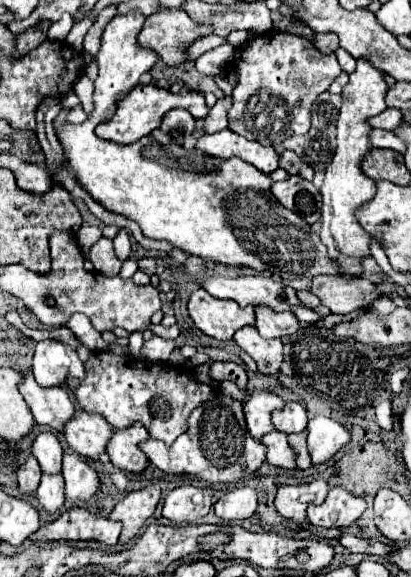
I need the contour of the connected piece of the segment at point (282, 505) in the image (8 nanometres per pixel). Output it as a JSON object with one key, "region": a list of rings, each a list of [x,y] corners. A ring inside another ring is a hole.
{"region":[[[316,478],[310,484],[302,484],[302,486],[280,486],[276,500],[274,500],[274,506],[282,518],[292,520],[298,528],[310,530],[318,538],[338,540],[342,536],[342,530],[326,534],[324,530],[314,528],[312,524],[306,524],[308,522],[306,508],[310,504],[322,504],[326,500],[326,494],[328,494],[328,484],[322,478]]]}

